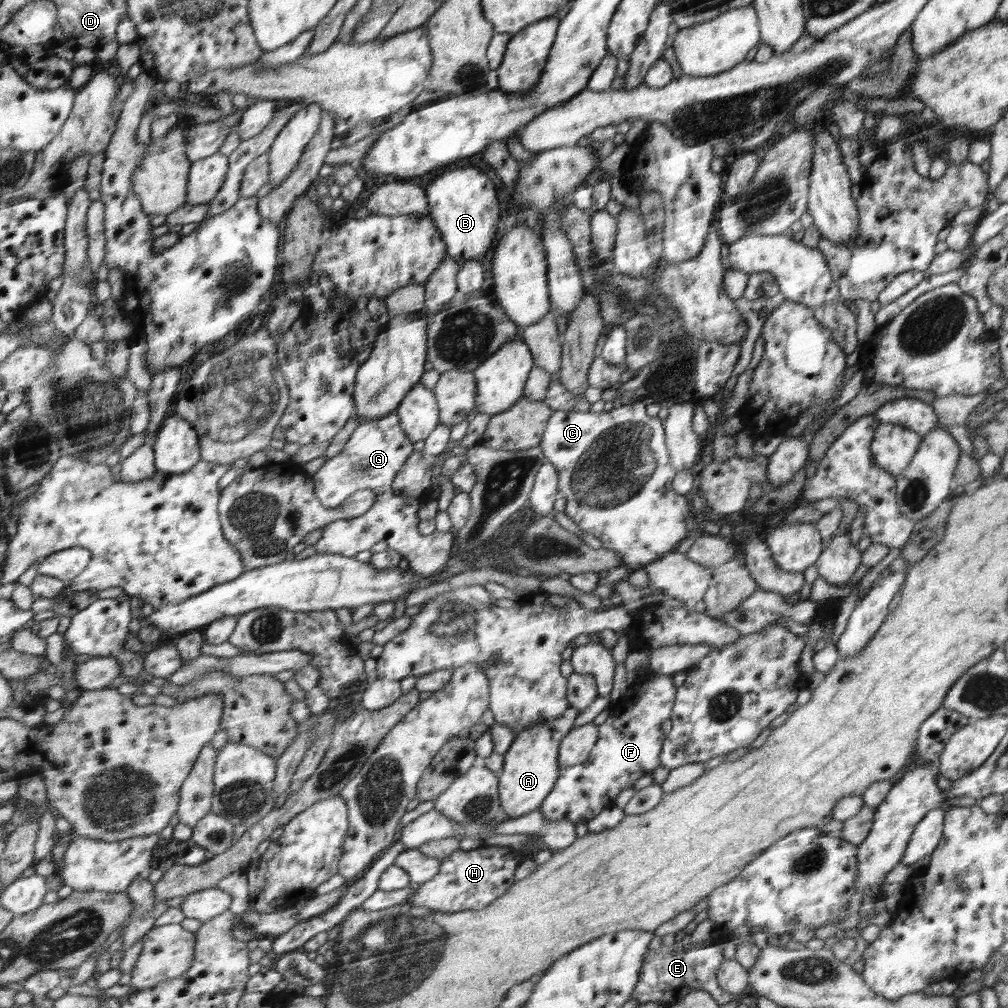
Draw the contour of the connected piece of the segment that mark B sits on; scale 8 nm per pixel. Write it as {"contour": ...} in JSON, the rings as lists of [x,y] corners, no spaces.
{"contour":[[[474,168],[450,170],[438,176],[426,190],[429,213],[445,242],[448,258],[460,262],[481,260],[494,247],[498,240],[498,222],[500,222],[500,202],[496,186],[488,180],[486,174]]]}

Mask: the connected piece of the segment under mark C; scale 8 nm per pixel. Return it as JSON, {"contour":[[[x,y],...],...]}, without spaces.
{"contour":[[[635,401],[633,403],[623,402],[619,407],[614,407],[610,411],[592,412],[592,411],[576,411],[576,410],[554,410],[553,418],[550,418],[550,422],[546,427],[544,438],[542,438],[539,446],[542,448],[545,460],[550,461],[556,472],[558,473],[558,488],[559,496],[564,496],[568,499],[569,517],[578,523],[578,528],[586,533],[594,535],[596,538],[602,541],[602,547],[608,550],[614,550],[623,557],[623,565],[627,565],[634,571],[648,567],[650,562],[656,563],[660,556],[664,556],[668,550],[674,548],[674,544],[678,544],[684,536],[686,536],[686,526],[684,526],[684,518],[688,516],[686,510],[690,510],[688,502],[684,495],[675,493],[671,488],[671,481],[677,475],[677,469],[672,464],[668,464],[668,451],[669,447],[664,444],[664,429],[662,428],[662,422],[658,418],[650,418],[646,414],[646,408],[641,401]]]}

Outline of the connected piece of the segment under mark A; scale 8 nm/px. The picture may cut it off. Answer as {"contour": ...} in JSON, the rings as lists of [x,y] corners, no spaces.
{"contour":[[[570,707],[566,716],[544,720],[534,728],[526,728],[517,733],[513,746],[506,754],[502,770],[500,770],[500,798],[501,811],[507,820],[514,820],[537,811],[546,795],[554,788],[560,776],[560,748],[564,738],[573,730],[574,721],[578,716],[578,709]]]}

